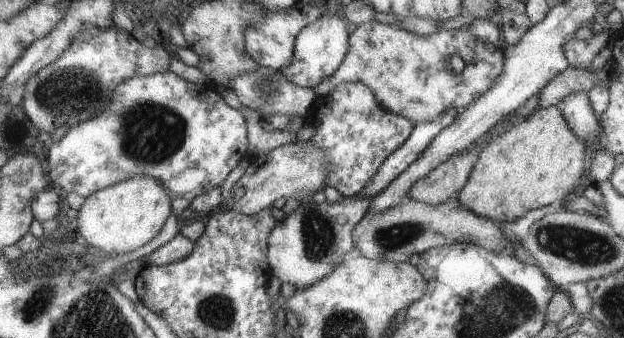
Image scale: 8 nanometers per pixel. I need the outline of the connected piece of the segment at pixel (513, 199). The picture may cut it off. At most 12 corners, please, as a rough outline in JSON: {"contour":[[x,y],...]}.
{"contour":[[558,106],[482,151],[456,202],[495,222],[563,205],[589,147]]}

